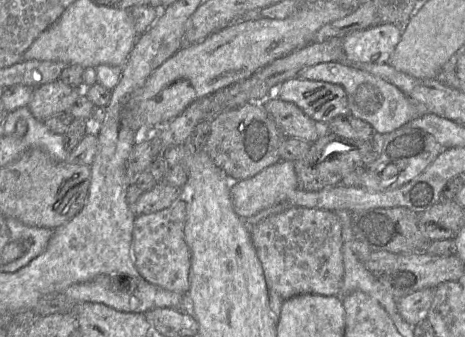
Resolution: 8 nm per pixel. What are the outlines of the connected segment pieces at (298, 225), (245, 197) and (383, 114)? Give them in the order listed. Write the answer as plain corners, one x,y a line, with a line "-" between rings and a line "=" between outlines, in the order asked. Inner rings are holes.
291,207
251,225
250,233
269,291
276,292
283,300
301,294
342,296
344,242
335,212
=
281,160
249,179
233,181
230,193
235,212
247,219
284,200
297,188
294,161
=
340,61
324,62
306,67
299,71
298,76
303,79
342,86
347,96
349,113
369,123
376,132
384,135
400,128
411,120
428,114
428,108
424,104
412,101
395,85
366,71
345,65

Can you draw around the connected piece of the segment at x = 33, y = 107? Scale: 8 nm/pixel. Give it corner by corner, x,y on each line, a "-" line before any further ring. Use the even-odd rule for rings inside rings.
60,79
35,88
28,108
41,121
61,112
69,111
84,88
75,88

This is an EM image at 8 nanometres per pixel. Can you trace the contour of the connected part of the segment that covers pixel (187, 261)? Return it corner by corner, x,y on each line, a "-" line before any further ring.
182,197
163,210
136,216
132,257
139,274
148,282
186,295
190,288
191,251
184,238
188,198

